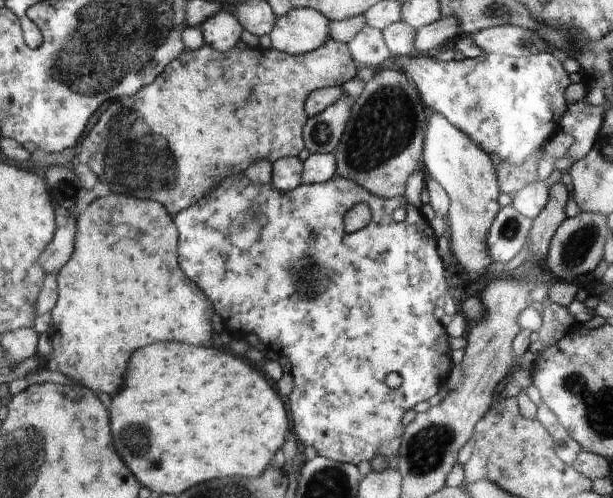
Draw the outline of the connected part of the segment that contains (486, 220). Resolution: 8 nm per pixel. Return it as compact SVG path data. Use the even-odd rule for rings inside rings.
M430 113L425 132L421 167L427 178L435 180L450 199L449 230L451 252L459 270L475 278L488 274L493 258L489 254L487 238L501 210L498 198L502 194L497 184L496 170L487 154L439 113Z

